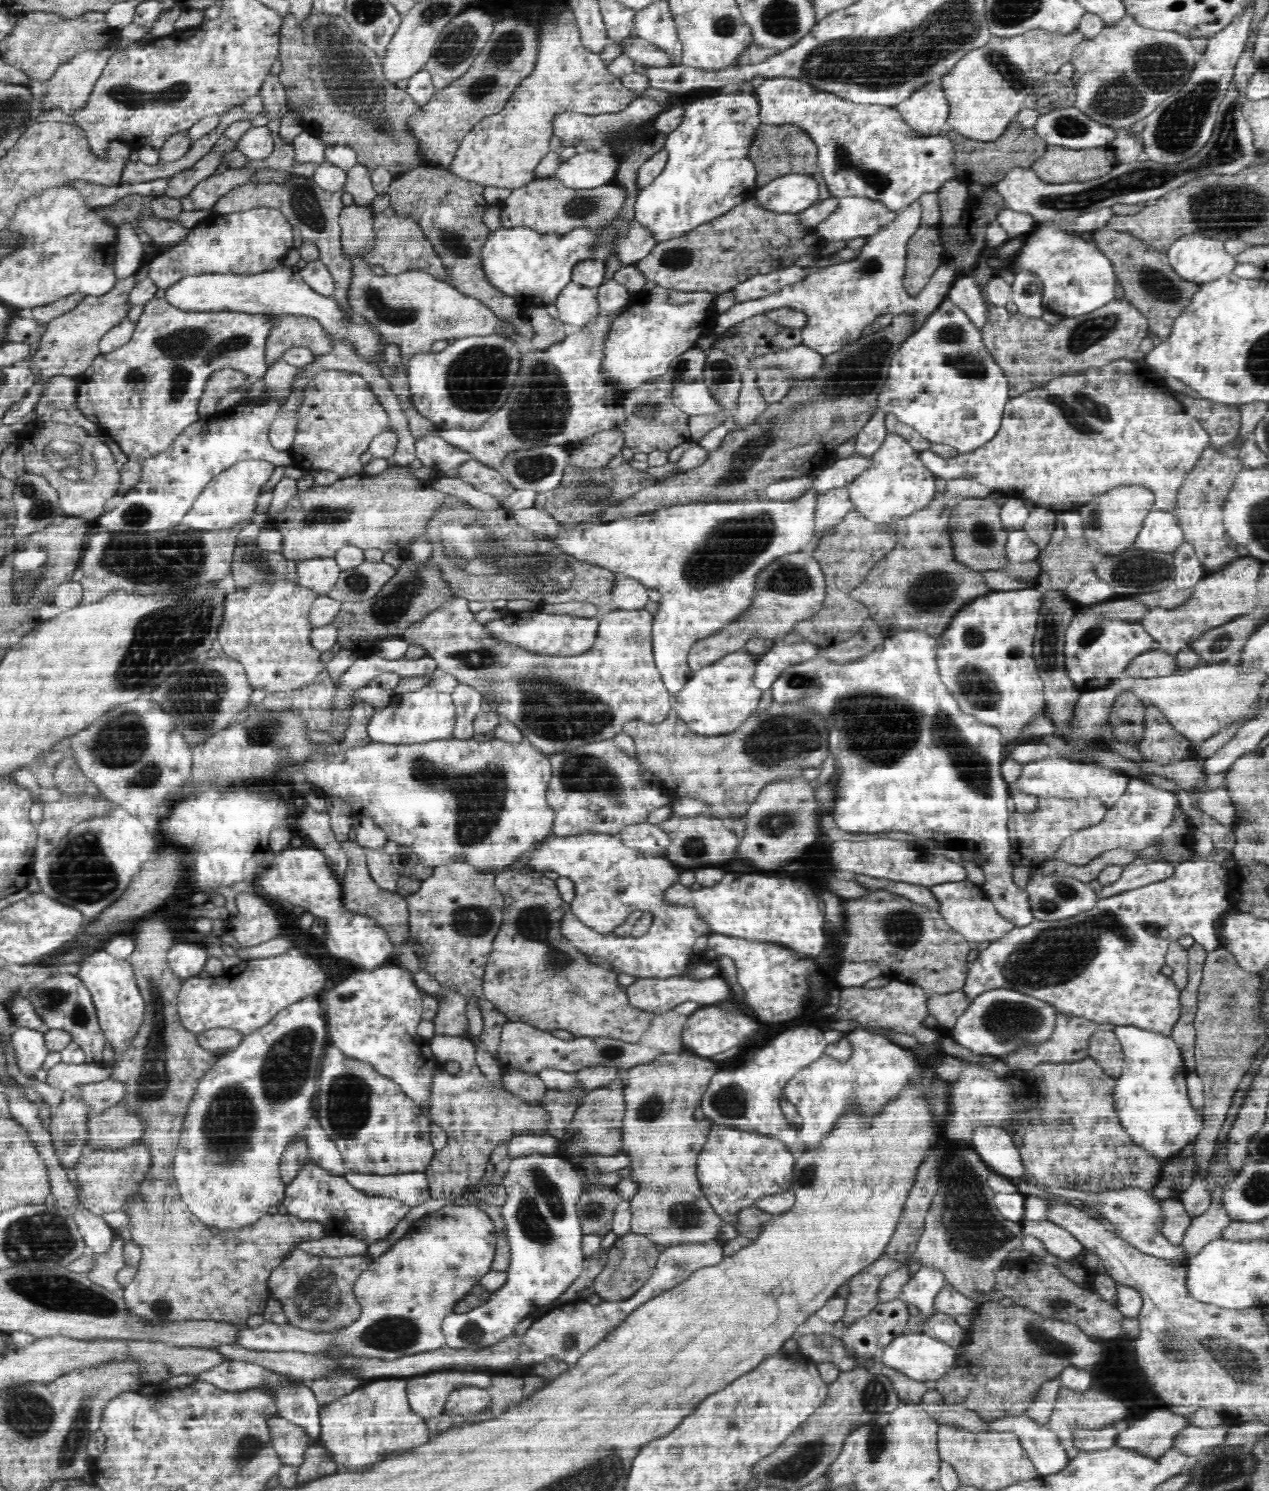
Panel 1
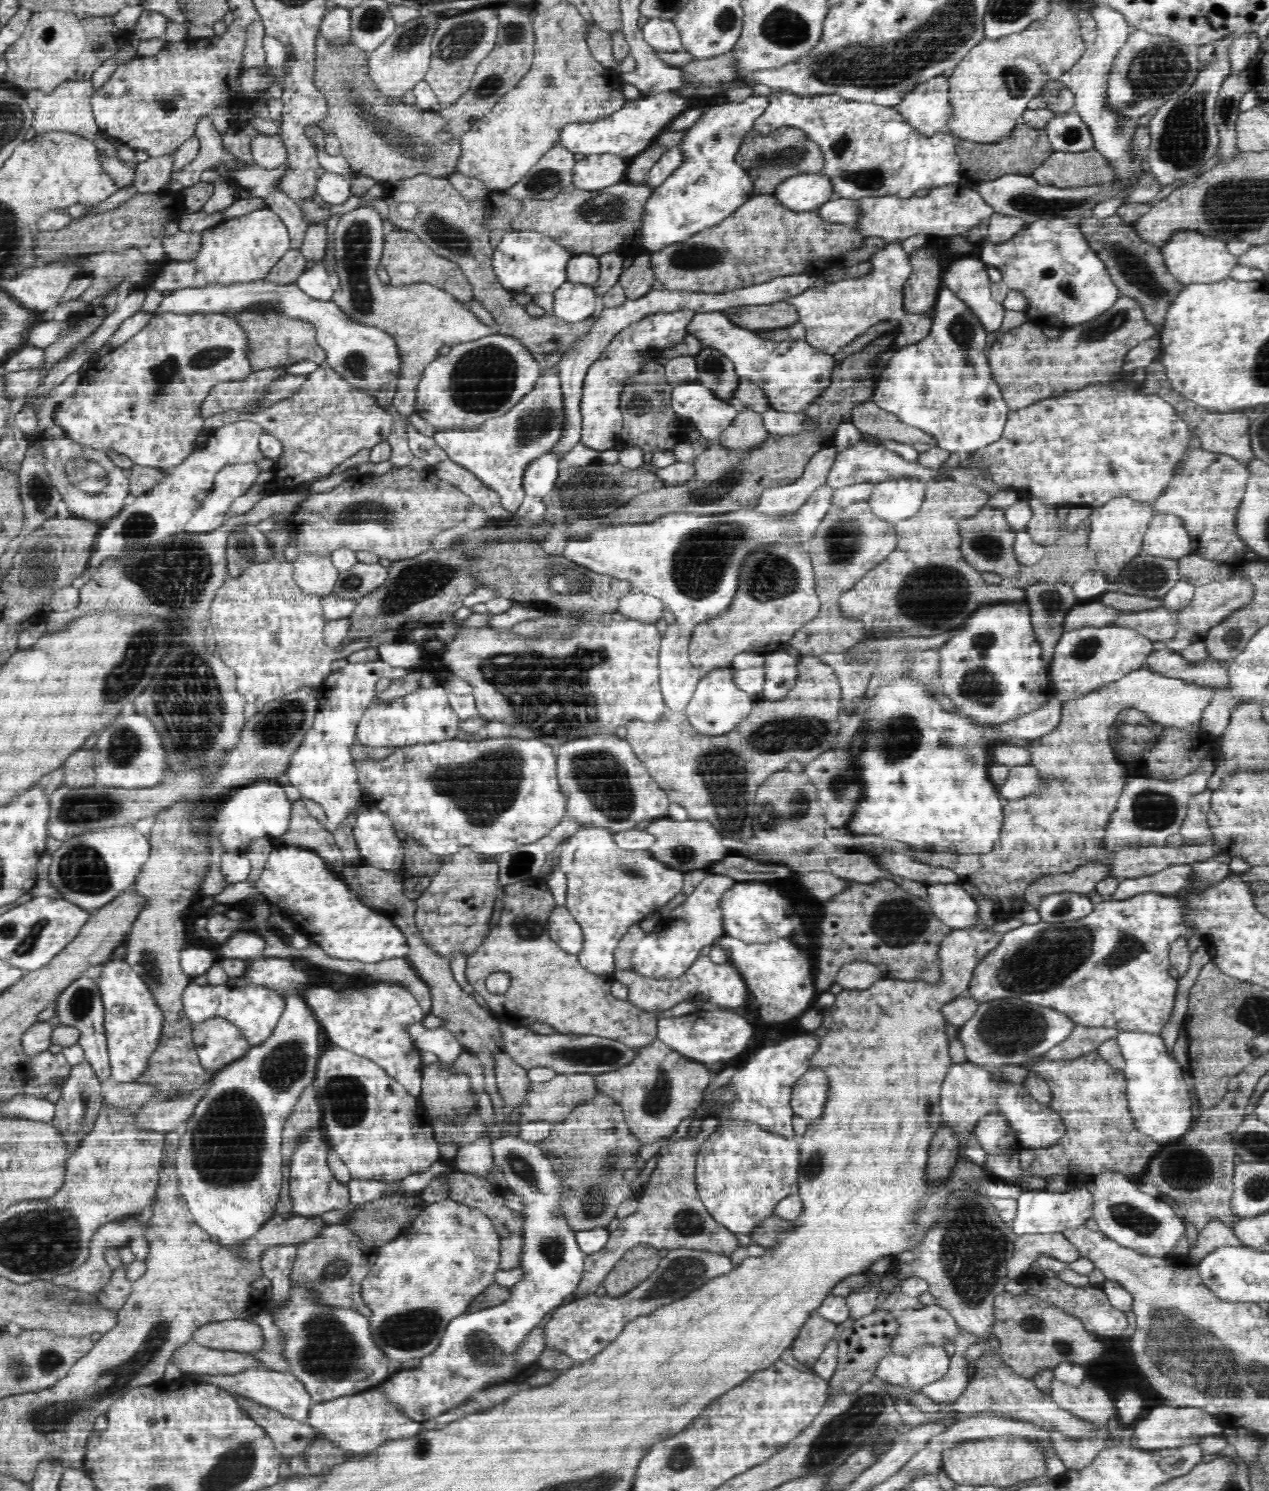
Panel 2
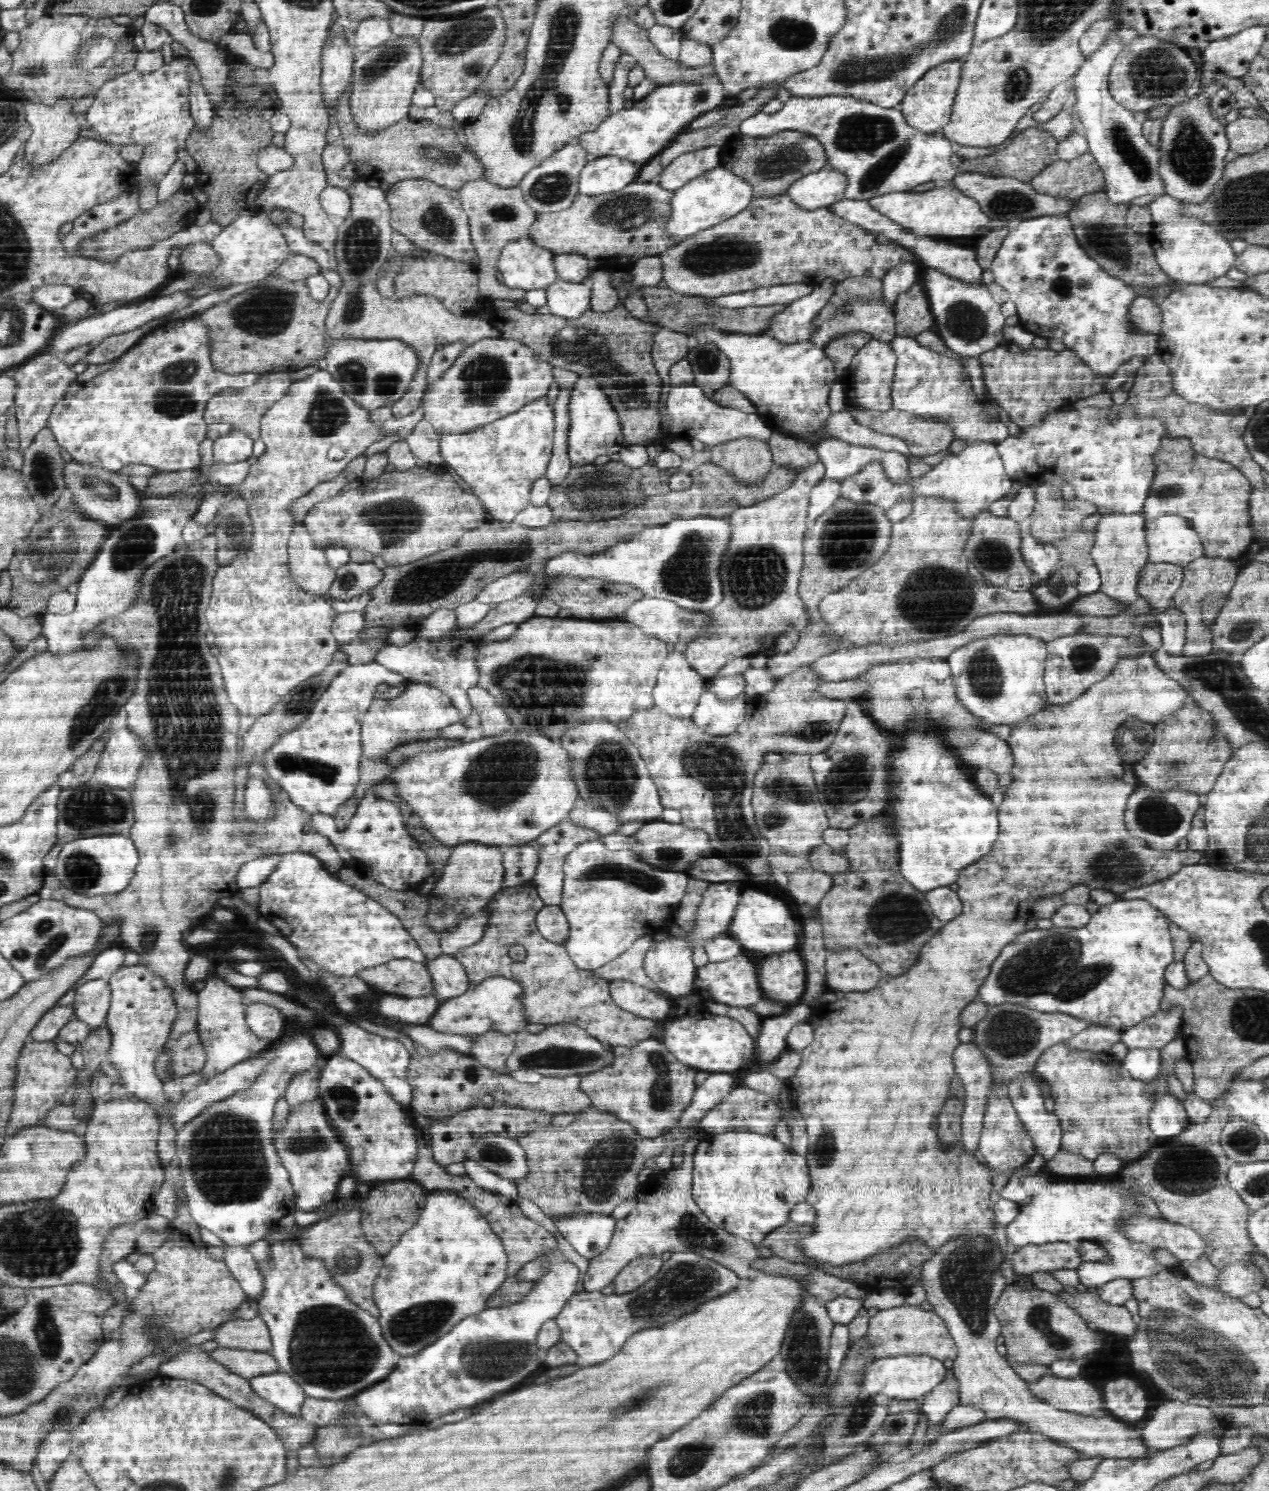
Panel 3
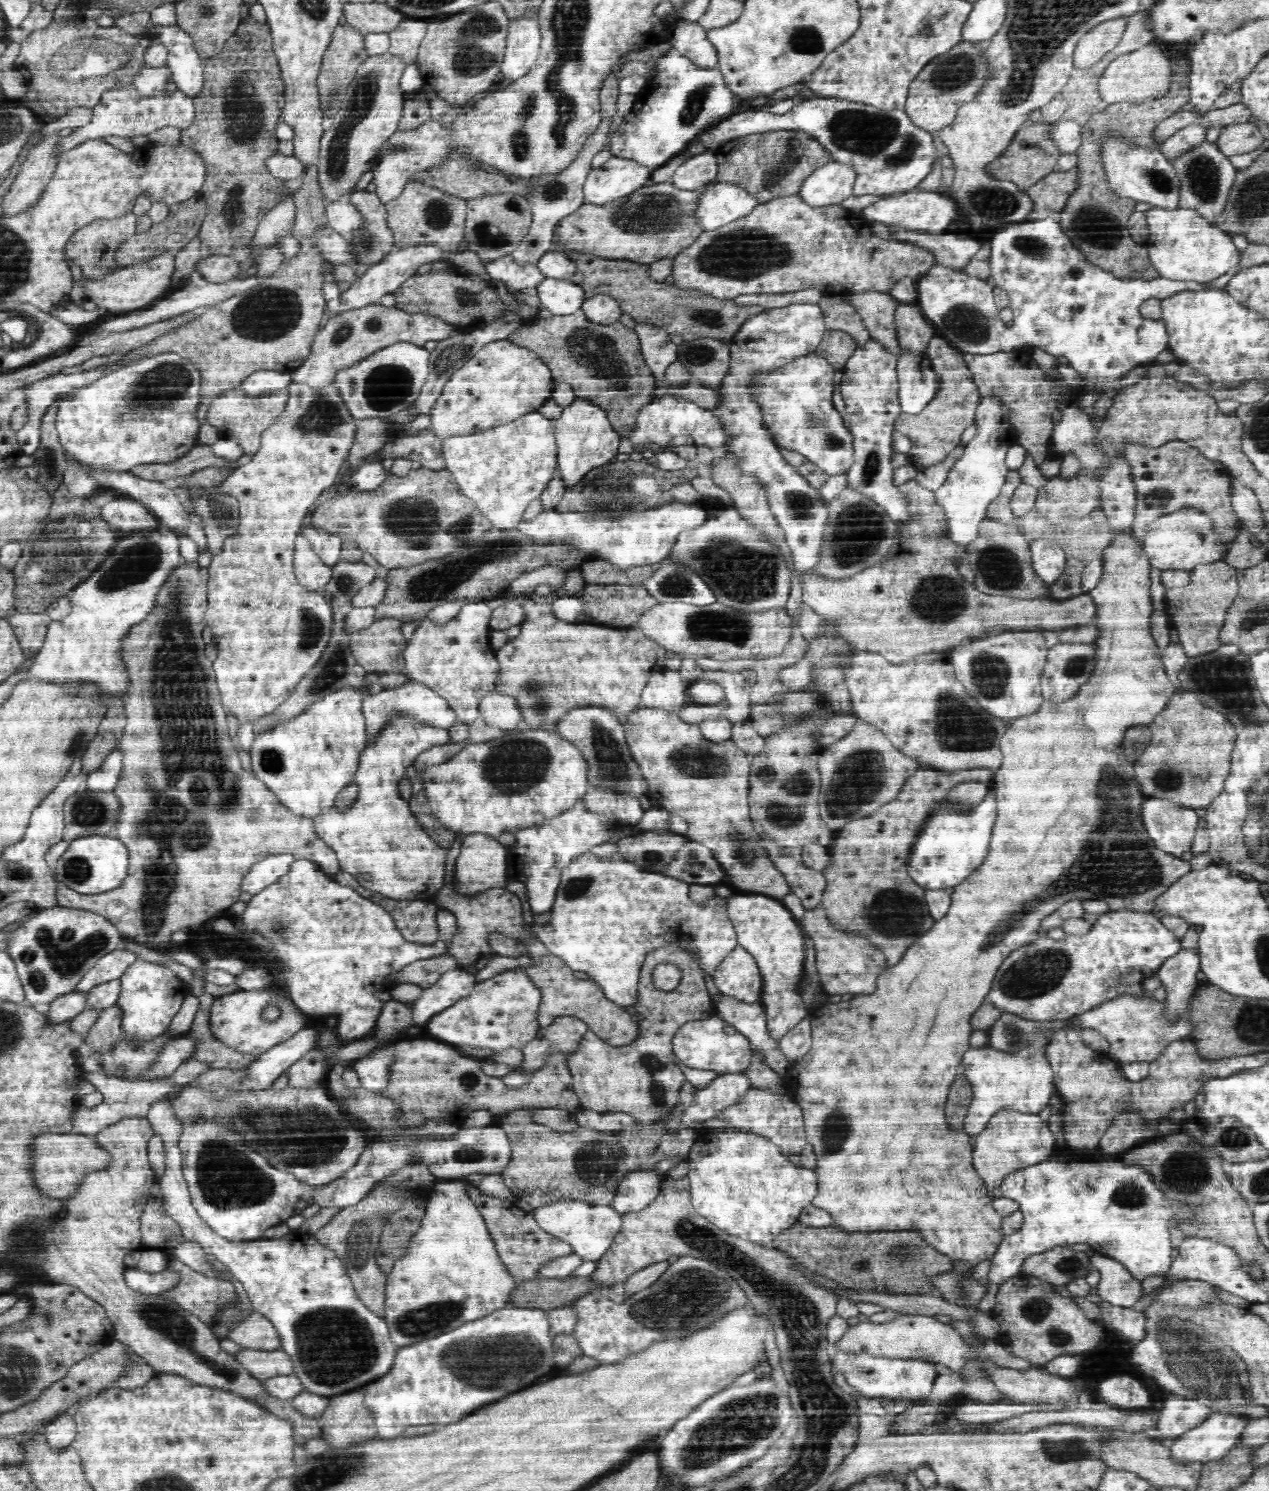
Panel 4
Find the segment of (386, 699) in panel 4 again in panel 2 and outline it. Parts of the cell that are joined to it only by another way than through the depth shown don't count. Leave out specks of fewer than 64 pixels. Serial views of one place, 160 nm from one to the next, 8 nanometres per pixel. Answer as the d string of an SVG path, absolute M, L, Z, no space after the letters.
M442 684L434 688L419 687L414 692L398 697L390 703L374 702L365 711L357 726L357 743L362 746L402 747L426 744L456 738L459 733L459 717L450 706L448 691Z

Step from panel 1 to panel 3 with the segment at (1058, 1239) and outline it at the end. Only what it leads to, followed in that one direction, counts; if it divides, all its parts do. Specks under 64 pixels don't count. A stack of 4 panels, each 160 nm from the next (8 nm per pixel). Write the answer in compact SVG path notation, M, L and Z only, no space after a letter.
M1056 1241L1018 1248L1013 1252L1011 1264L1016 1274L1032 1275L1034 1272L1076 1270L1082 1259L1075 1243Z

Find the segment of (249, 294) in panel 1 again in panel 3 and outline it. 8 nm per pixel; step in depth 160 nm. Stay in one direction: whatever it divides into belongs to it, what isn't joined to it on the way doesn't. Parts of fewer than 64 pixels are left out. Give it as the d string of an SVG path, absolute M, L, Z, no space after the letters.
M340 336L336 342L326 345L323 360L326 370L342 385L344 392L362 408L370 411L382 406L392 408L406 394L418 370L418 355L414 349L392 337L386 337L386 340L366 340Z

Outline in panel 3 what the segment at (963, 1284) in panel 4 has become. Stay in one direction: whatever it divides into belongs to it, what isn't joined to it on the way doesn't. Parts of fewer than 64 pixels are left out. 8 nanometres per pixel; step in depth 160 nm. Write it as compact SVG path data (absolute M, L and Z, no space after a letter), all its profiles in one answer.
M956 1236L954 1240L948 1240L940 1248L934 1250L934 1256L922 1264L920 1283L925 1288L928 1302L933 1306L933 1311L944 1320L951 1337L957 1346L957 1357L953 1362L953 1373L959 1383L959 1404L982 1410L990 1420L1014 1420L1021 1424L1024 1431L1038 1432L1049 1438L1059 1441L1085 1456L1107 1457L1147 1457L1151 1450L1143 1443L1143 1434L1138 1426L1122 1426L1125 1424L1114 1418L1100 1418L1083 1416L1079 1413L1054 1409L1042 1399L1034 1397L1029 1391L1030 1382L1022 1379L1010 1367L1005 1356L1001 1356L996 1347L996 1338L1001 1335L1001 1322L995 1315L996 1300L1002 1291L1008 1286L1002 1278L1002 1266L1004 1258L996 1244L990 1240L986 1242L986 1236Z

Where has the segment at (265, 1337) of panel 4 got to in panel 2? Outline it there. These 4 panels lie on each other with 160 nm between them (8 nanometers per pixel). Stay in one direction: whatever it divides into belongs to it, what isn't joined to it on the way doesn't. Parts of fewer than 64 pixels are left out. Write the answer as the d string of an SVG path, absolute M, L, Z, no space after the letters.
M223 1319L204 1324L194 1332L192 1343L223 1351L251 1353L264 1348L262 1327L251 1320Z

